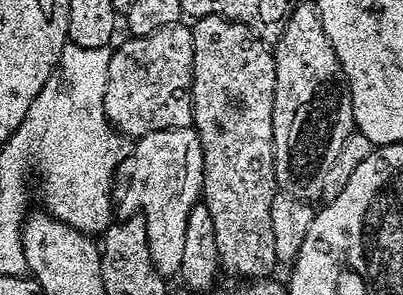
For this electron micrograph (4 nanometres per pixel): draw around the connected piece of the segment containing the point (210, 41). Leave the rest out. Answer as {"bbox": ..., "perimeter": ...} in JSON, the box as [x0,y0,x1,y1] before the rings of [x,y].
{"bbox":[192,17,279,279],"perimeter":[[[198,17],[192,22],[193,46],[193,124],[199,135],[199,143],[203,147],[203,183],[201,192],[207,211],[211,211],[211,220],[215,223],[215,247],[219,247],[221,269],[234,273],[237,279],[265,279],[273,268],[279,265],[275,255],[275,234],[271,232],[271,203],[278,193],[275,179],[275,163],[273,162],[273,100],[275,99],[275,63],[270,46],[265,46],[260,36],[243,23],[228,21],[225,17]]]}

